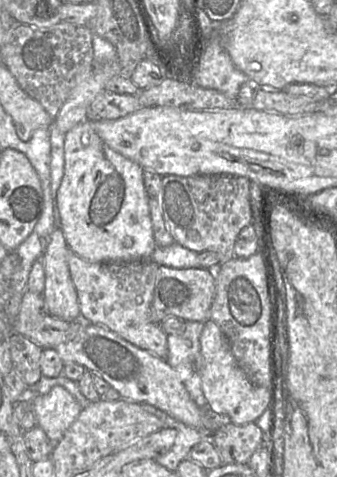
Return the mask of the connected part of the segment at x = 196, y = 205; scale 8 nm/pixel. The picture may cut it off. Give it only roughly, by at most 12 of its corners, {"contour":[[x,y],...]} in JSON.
{"contour":[[245,177],[161,178],[179,245],[234,258],[252,223]]}

